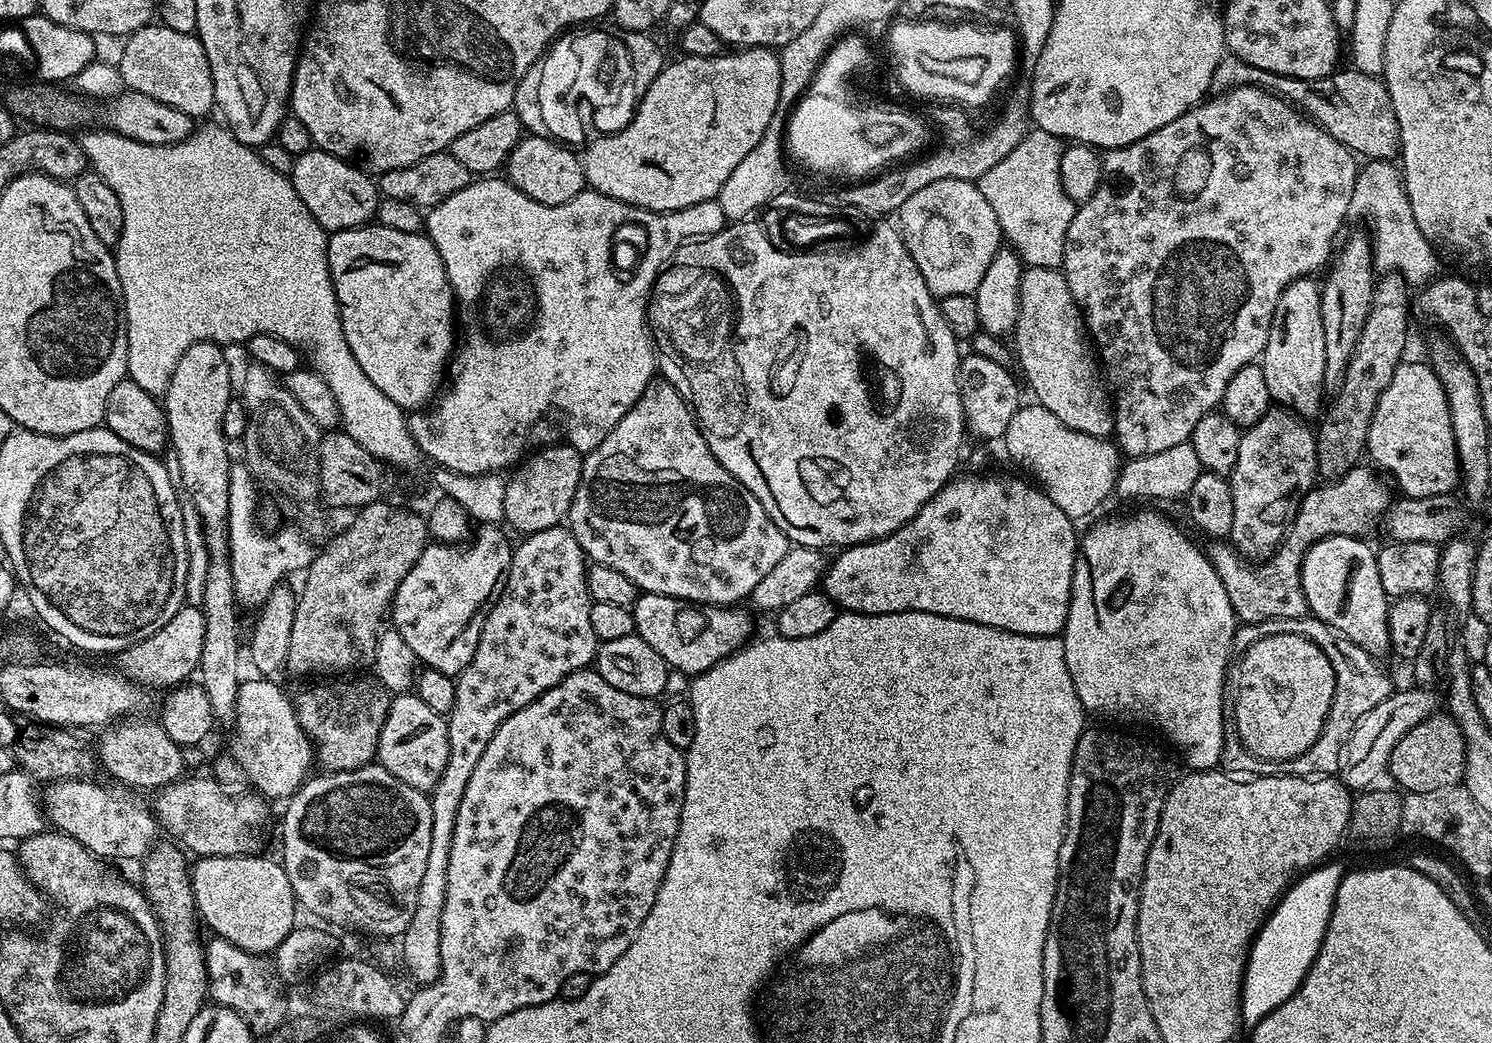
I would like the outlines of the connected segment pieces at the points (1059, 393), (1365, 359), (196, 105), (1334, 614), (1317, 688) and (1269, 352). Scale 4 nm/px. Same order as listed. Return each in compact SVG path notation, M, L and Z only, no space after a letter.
M1025 267L1024 273L1022 274L1022 278L1020 279L1020 301L1018 302L1018 318L1016 319L1016 327L1014 329L1014 337L1016 336L1016 344L1014 343L1014 356L1015 359L1018 361L1018 368L1020 364L1020 368L1024 371L1023 379L1026 381L1028 379L1028 384L1032 387L1032 392L1034 395L1035 403L1040 404L1042 407L1045 407L1050 413L1054 414L1055 418L1058 418L1059 422L1064 423L1066 426L1070 428L1072 431L1081 431L1082 434L1094 435L1103 438L1108 438L1113 435L1114 429L1116 427L1116 418L1114 415L1114 404L1113 401L1110 399L1110 392L1109 389L1106 387L1106 380L1105 377L1102 375L1102 368L1101 365L1098 363L1098 356L1097 353L1094 351L1094 345L1089 337L1088 328L1084 324L1084 316L1080 312L1080 307L1078 306L1078 302L1074 302L1074 294L1070 294L1070 286L1066 286L1066 278L1064 277L1063 271L1060 268L1029 268Z
M1384 274L1375 281L1366 326L1362 326L1358 346L1354 346L1354 354L1346 366L1342 386L1331 397L1332 409L1323 413L1319 421L1320 432L1318 428L1315 433L1316 470L1321 477L1345 476L1351 468L1361 463L1365 455L1370 418L1378 406L1378 398L1382 390L1390 386L1394 370L1406 356L1404 347L1408 344L1408 304L1410 308L1408 292L1410 285L1399 274Z
M153 22L132 33L123 44L118 76L121 81L124 79L123 87L127 91L146 94L146 98L154 98L157 102L166 102L166 106L174 106L174 110L182 110L193 118L213 111L216 103L214 82L199 36L170 30L161 22Z
M1328 536L1310 546L1302 562L1302 590L1311 615L1362 646L1371 656L1384 658L1392 646L1388 629L1390 598L1382 590L1376 552L1368 543L1359 536Z
M1276 634L1243 651L1232 715L1239 737L1260 760L1277 764L1297 758L1319 739L1336 689L1333 664L1312 640Z
M1301 278L1284 287L1272 315L1270 334L1262 357L1266 390L1270 390L1273 401L1301 418L1319 417L1322 412L1320 399L1326 396L1326 330L1322 330L1321 285L1314 281L1312 278Z

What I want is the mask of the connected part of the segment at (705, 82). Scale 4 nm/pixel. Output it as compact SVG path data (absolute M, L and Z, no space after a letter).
M745 48L743 50L728 50L719 56L685 56L680 60L668 64L648 84L648 89L643 89L636 105L636 111L631 122L621 132L609 132L595 137L592 145L589 143L582 152L584 166L584 179L587 187L593 192L601 192L618 202L633 204L651 212L677 212L683 208L694 206L698 202L715 200L719 197L722 186L726 186L726 178L734 174L734 169L758 142L762 142L762 134L766 134L766 126L770 126L770 118L774 118L778 106L778 94L782 90L782 66L779 55L771 48Z

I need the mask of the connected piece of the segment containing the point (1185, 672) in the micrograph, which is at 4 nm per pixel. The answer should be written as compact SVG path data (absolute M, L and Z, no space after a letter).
M1128 512L1125 516L1116 516L1113 520L1104 520L1101 524L1096 524L1088 533L1083 533L1082 539L1078 544L1079 555L1076 557L1076 569L1074 570L1074 578L1072 579L1072 601L1068 607L1068 617L1064 623L1064 631L1062 639L1064 642L1064 657L1066 658L1066 670L1070 670L1070 678L1074 682L1074 690L1078 690L1078 698L1082 702L1085 713L1092 714L1097 712L1100 716L1117 716L1120 720L1133 720L1136 724L1149 724L1152 728L1157 728L1178 751L1184 755L1184 760L1192 770L1212 770L1219 765L1220 755L1222 754L1222 738L1224 737L1224 717L1226 709L1224 709L1224 679L1228 676L1228 659L1234 655L1232 643L1234 642L1234 634L1238 627L1236 612L1230 606L1230 598L1226 594L1226 586L1222 586L1222 578L1218 578L1218 574L1214 570L1214 566L1208 560L1205 549L1199 548L1194 541L1190 540L1176 524L1171 524L1166 517L1160 512Z

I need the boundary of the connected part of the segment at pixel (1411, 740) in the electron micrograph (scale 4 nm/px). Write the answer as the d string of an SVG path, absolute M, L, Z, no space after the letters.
M1437 710L1430 718L1418 722L1410 734L1403 736L1390 754L1387 775L1393 776L1405 793L1429 792L1443 788L1455 788L1464 779L1464 739L1458 722L1447 711Z

